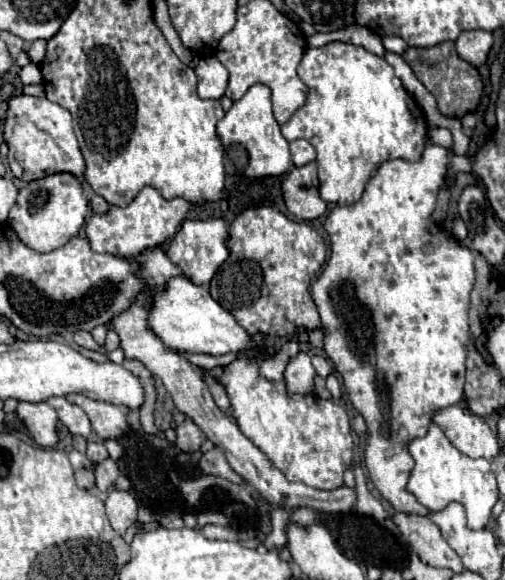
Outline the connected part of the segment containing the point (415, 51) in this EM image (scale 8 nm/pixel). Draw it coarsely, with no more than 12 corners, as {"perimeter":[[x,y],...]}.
{"perimeter":[[455,42],[407,48],[403,60],[443,116],[473,112],[483,94],[477,68]]}

